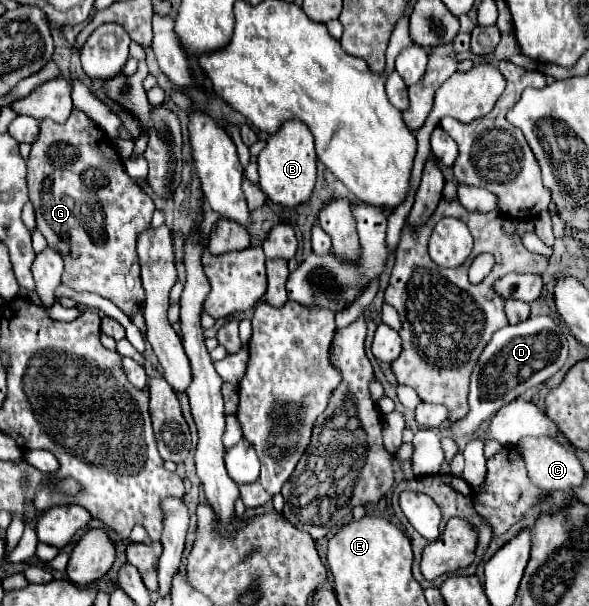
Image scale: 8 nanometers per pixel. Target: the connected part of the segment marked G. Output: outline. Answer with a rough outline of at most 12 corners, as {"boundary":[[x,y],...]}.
{"boundary":[[80,109],[26,164],[62,283],[140,311],[154,207]]}

